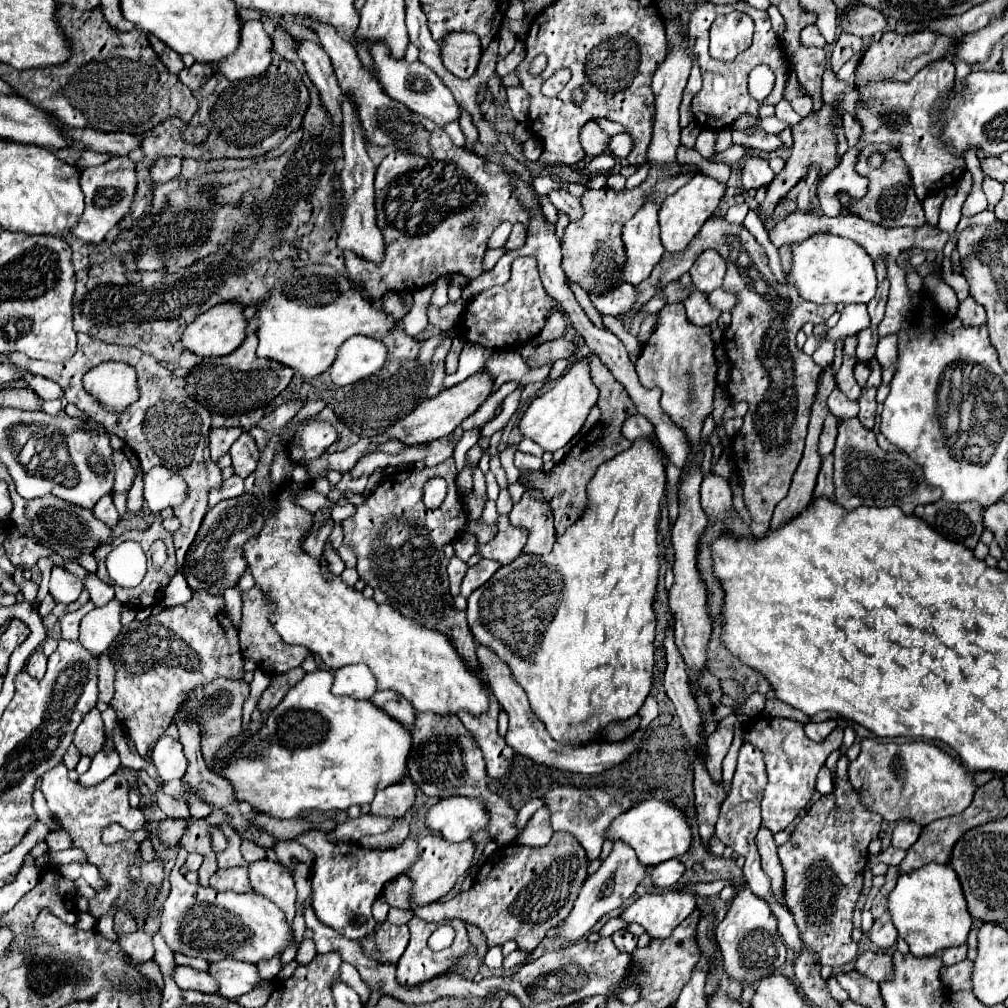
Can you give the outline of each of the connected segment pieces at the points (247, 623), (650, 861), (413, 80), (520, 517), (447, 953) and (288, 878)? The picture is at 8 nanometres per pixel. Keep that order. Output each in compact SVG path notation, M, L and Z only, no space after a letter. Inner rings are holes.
M253 586L249 592L243 592L241 598L243 598L243 622L241 622L239 638L241 638L241 654L247 660L253 660L257 668L261 668L263 672L275 674L275 672L287 672L291 668L297 668L303 664L307 656L313 656L313 652L305 650L305 646L293 646L283 642L283 638L273 630L269 616L273 614L275 606L273 602L269 602L269 598L263 598L257 586Z
M651 798L651 800L639 802L637 806L627 810L625 814L621 814L617 818L617 822L613 822L609 826L607 838L613 842L617 838L625 840L631 848L635 848L641 864L657 866L665 860L683 856L691 846L693 834L691 834L691 826L689 826L689 816L685 816L685 812L681 812L679 808L675 808L673 804L669 804L665 800Z
M383 44L373 46L371 50L375 68L377 68L377 80L383 86L383 90L397 102L403 102L407 108L411 108L413 112L417 112L419 116L425 116L429 120L433 120L433 124L437 128L447 126L453 120L459 120L461 114L461 106L457 104L457 100L453 98L451 90L437 78L437 74L427 68L421 62L415 64L407 64L405 60L391 60L389 58L389 50Z
M527 490L523 498L513 506L509 520L513 526L529 530L529 540L523 548L527 554L547 554L555 544L553 510L545 502L541 490Z
M413 916L407 926L411 930L411 938L409 938L409 946L407 950L403 952L403 956L399 958L399 964L397 964L397 982L401 986L419 986L423 982L429 982L433 980L435 976L441 976L441 974L447 974L447 972L455 972L457 970L457 960L461 960L463 956L467 956L469 952L469 940L467 940L467 932L465 932L465 924L463 920L457 920L453 918L451 922L447 922L455 928L455 940L453 944L447 948L447 950L441 950L441 952L433 952L429 946L427 946L427 938L439 928L439 924L433 924L433 922L425 922L417 916Z
M257 860L249 864L249 880L255 892L263 894L271 902L275 902L281 910L285 910L289 924L295 916L295 882L293 872L281 862Z

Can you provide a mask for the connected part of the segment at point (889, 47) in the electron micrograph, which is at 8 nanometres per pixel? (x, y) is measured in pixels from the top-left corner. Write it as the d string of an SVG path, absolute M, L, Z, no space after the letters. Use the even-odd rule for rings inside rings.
M923 30L917 34L893 34L887 32L883 34L881 42L871 42L865 46L861 60L855 70L855 84L863 80L875 80L875 78L885 78L885 80L897 80L897 82L909 82L917 70L923 66L929 66L931 62L943 58L949 54L953 46L951 36L939 36L937 34L937 44L935 44L935 34L931 30Z

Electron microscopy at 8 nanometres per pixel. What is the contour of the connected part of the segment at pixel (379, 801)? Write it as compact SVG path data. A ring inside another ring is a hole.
M405 778L403 782L383 788L375 794L375 800L371 802L371 814L401 818L413 806L413 802L415 802L415 788L411 778Z

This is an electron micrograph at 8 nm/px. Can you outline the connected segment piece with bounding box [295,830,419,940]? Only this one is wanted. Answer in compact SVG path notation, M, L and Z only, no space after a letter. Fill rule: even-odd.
M307 830L295 838L301 846L315 854L313 860L313 898L311 906L315 916L329 928L337 930L345 938L361 940L375 930L377 922L371 914L371 904L381 896L383 886L393 878L405 874L409 866L419 858L417 842L407 838L403 846L389 850L363 848L357 842L329 842L323 830Z

